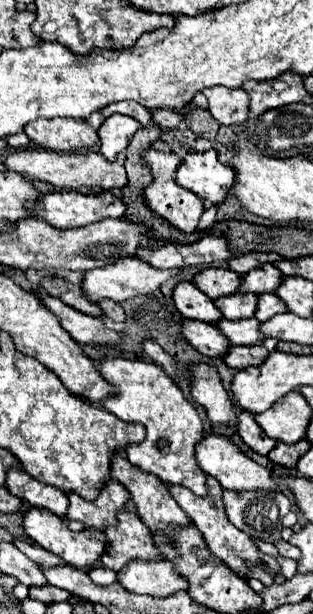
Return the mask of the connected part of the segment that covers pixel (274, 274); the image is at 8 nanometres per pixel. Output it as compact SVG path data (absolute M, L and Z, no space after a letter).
M262 264L254 270L250 270L242 278L240 292L252 292L252 294L264 294L264 292L276 292L278 284L282 284L284 276L278 272L274 264Z

